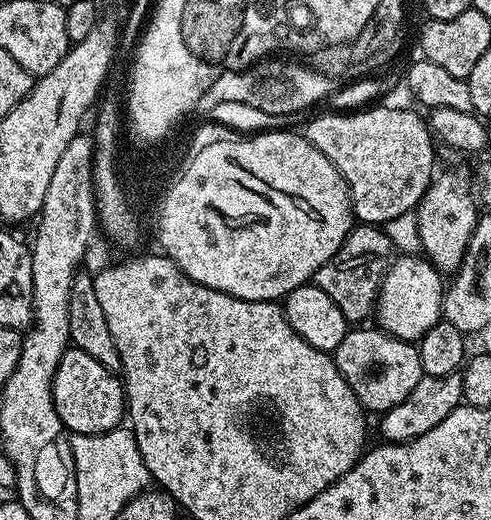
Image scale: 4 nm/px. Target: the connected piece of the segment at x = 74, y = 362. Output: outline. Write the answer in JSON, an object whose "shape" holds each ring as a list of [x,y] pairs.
{"shape":[[[69,347],[63,352],[55,372],[52,393],[57,415],[63,420],[63,428],[72,434],[108,433],[122,422],[119,421],[122,417],[124,420],[125,389],[120,378],[97,359],[93,359],[93,355],[85,355],[85,351],[80,349]]]}

